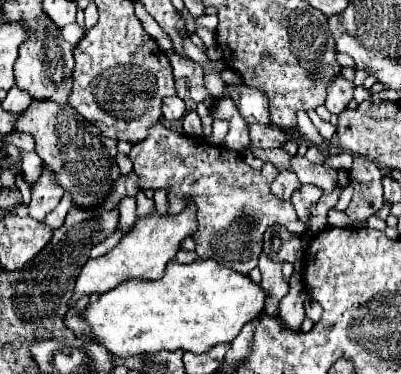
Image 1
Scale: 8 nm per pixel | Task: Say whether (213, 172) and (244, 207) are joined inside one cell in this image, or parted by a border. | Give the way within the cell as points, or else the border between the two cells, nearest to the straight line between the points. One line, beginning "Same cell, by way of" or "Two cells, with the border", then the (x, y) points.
Same cell, by way of (233, 186)

